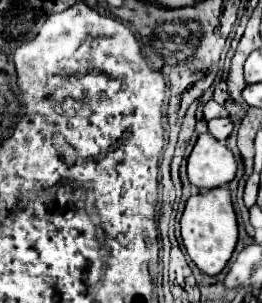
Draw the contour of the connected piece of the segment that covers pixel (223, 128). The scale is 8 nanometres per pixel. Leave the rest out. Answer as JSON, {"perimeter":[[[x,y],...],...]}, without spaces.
{"perimeter":[[[214,118],[214,120],[210,120],[210,122],[208,122],[208,132],[210,132],[216,140],[224,142],[224,140],[230,136],[230,132],[232,132],[232,122],[230,122],[230,118]]]}

